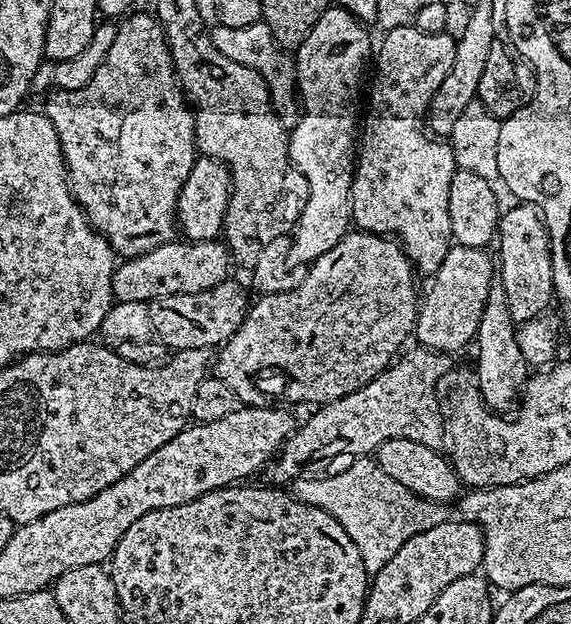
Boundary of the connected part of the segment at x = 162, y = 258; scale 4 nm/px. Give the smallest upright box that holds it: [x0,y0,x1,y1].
[112,240,232,303]

